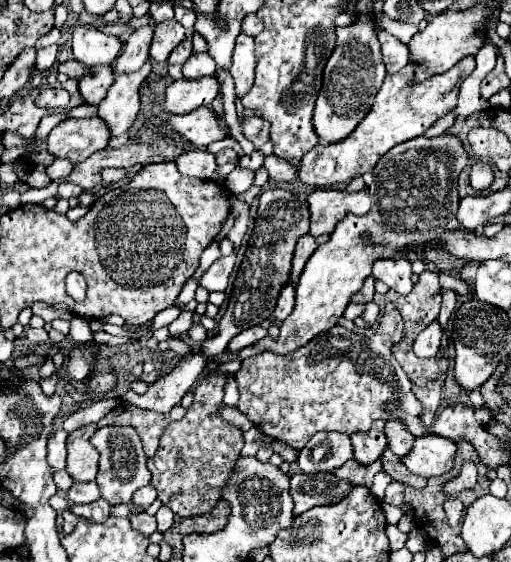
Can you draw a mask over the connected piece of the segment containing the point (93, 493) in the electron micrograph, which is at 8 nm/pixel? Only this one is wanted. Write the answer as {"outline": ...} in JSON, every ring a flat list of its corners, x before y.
{"outline":[[74,482,72,488,68,490,68,498,74,504,88,504,100,498,100,490,96,482]]}

